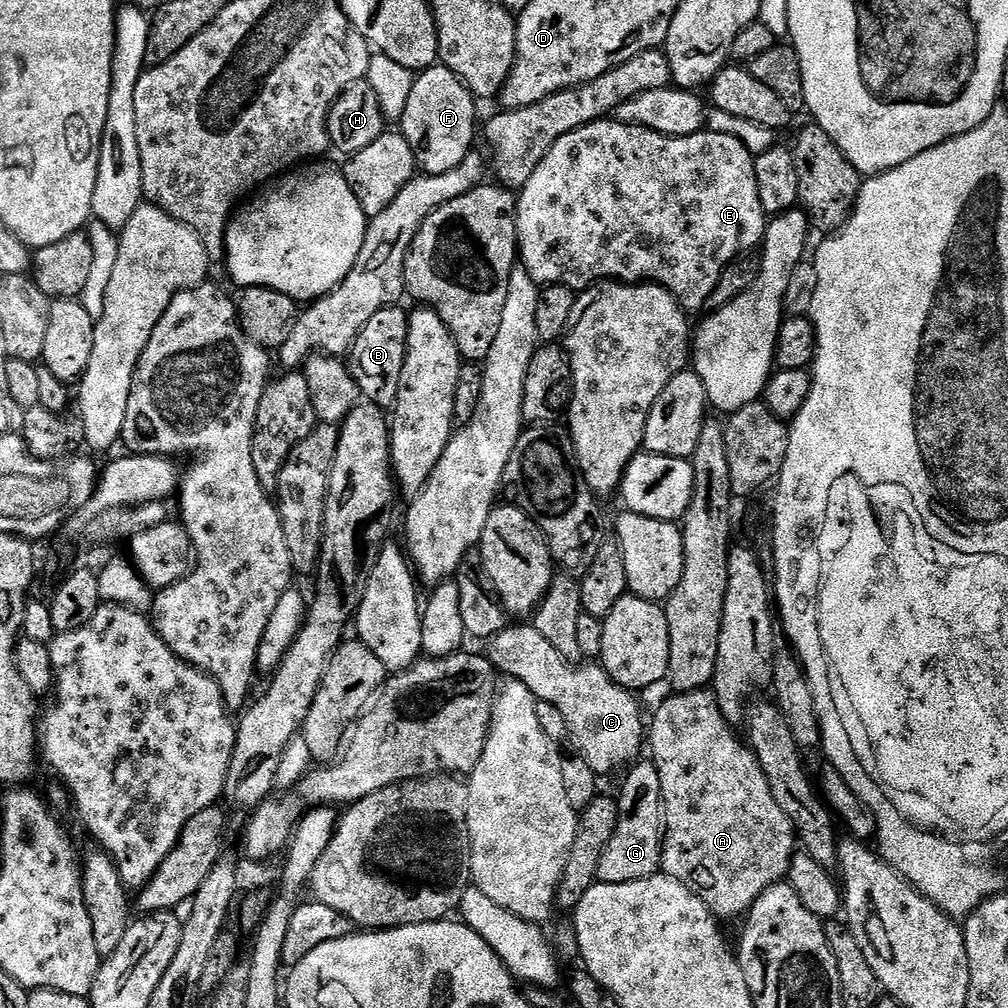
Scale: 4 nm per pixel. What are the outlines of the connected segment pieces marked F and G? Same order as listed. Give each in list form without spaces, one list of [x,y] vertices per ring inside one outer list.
[[[435,64],[430,68],[423,69],[414,79],[411,86],[409,101],[406,102],[405,113],[403,118],[400,121],[400,131],[403,133],[404,137],[408,142],[410,142],[411,149],[414,150],[417,167],[425,174],[433,176],[434,174],[444,174],[447,170],[452,170],[454,167],[460,165],[462,161],[468,156],[468,153],[473,149],[474,134],[478,132],[478,124],[476,128],[476,98],[472,95],[472,92],[469,91],[467,84],[460,80],[452,71],[449,65],[445,64]]]
[[[640,758],[623,776],[624,785],[618,795],[618,824],[614,826],[614,834],[602,854],[602,860],[598,862],[596,878],[601,884],[634,882],[650,878],[661,871],[662,782],[658,778],[658,766],[651,759]]]

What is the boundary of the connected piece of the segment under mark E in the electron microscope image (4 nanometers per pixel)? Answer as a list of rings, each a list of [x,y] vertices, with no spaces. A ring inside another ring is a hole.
[[[615,118],[595,120],[593,124],[587,124],[558,138],[546,158],[538,162],[538,170],[530,174],[530,182],[526,182],[523,188],[519,189],[516,202],[519,263],[530,274],[530,278],[541,286],[561,284],[567,288],[583,290],[600,280],[618,280],[622,284],[661,284],[680,303],[685,313],[693,314],[692,312],[707,305],[710,294],[714,294],[714,286],[718,286],[718,278],[722,278],[722,270],[726,270],[726,266],[737,259],[738,254],[761,247],[766,214],[762,210],[762,198],[758,198],[758,178],[754,178],[755,165],[752,152],[746,150],[746,146],[742,146],[738,138],[730,138],[730,134],[705,130],[689,136],[663,136],[654,130],[624,124]]]

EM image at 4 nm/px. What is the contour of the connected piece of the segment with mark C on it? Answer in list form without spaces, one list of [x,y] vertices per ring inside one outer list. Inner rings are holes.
[[[513,623],[487,641],[486,655],[492,667],[497,673],[525,684],[536,695],[541,705],[552,704],[553,710],[564,719],[564,724],[568,727],[581,758],[584,759],[583,763],[590,770],[594,770],[597,777],[604,778],[611,772],[619,773],[627,769],[641,755],[640,747],[645,747],[646,744],[646,720],[645,717],[644,720],[640,717],[637,697],[628,689],[619,688],[599,663],[584,662],[577,666],[573,661],[562,658],[562,654],[558,654],[558,650],[554,650],[554,646],[550,646],[550,642],[542,638],[542,634],[538,634],[535,626],[528,625],[527,628],[524,624],[527,623]]]

